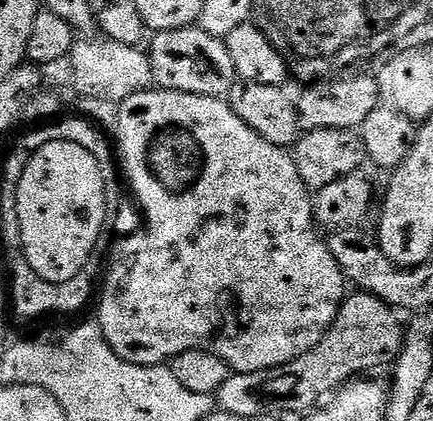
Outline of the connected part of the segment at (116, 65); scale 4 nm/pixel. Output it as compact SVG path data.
M109 37L98 39L78 39L64 56L48 60L42 65L43 81L35 86L35 104L41 117L49 118L65 108L73 108L93 118L110 134L114 129L114 121L119 117L123 99L154 85L154 70L151 69L151 60L147 52L138 55L138 49L134 44L127 45Z

